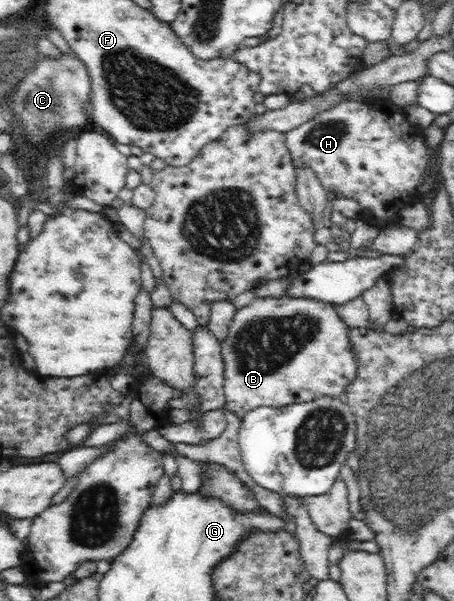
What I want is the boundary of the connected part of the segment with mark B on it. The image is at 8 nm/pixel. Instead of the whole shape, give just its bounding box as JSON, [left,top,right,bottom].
[220,297,356,418]

